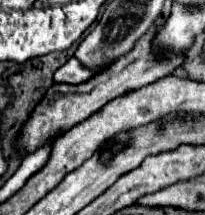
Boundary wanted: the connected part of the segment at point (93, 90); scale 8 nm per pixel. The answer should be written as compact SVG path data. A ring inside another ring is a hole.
M152 27L150 33L140 41L140 45L130 51L130 55L120 57L116 63L112 63L112 69L102 69L100 73L96 73L92 79L80 83L80 85L68 85L68 83L54 83L46 95L42 97L42 101L34 107L34 111L28 115L28 119L22 125L22 131L18 135L16 141L16 149L18 151L36 151L40 149L46 141L50 141L52 137L60 135L62 131L70 129L76 121L84 121L90 113L98 111L102 105L106 105L108 101L112 101L114 97L118 97L120 93L132 91L136 87L154 83L156 79L162 79L164 75L170 75L176 67L180 67L184 63L184 59L180 59L178 55L174 55L174 59L170 57L166 63L156 63L154 55L150 53L150 45L154 39L158 27Z

